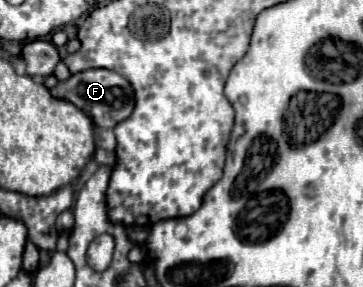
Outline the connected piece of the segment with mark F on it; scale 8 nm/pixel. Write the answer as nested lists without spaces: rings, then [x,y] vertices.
[[[90,68],[78,74],[72,74],[68,80],[58,82],[52,88],[52,94],[56,98],[64,98],[72,102],[74,106],[78,106],[82,112],[86,112],[94,120],[98,128],[114,128],[118,122],[126,120],[134,110],[134,90],[130,82],[124,76],[104,68]]]

